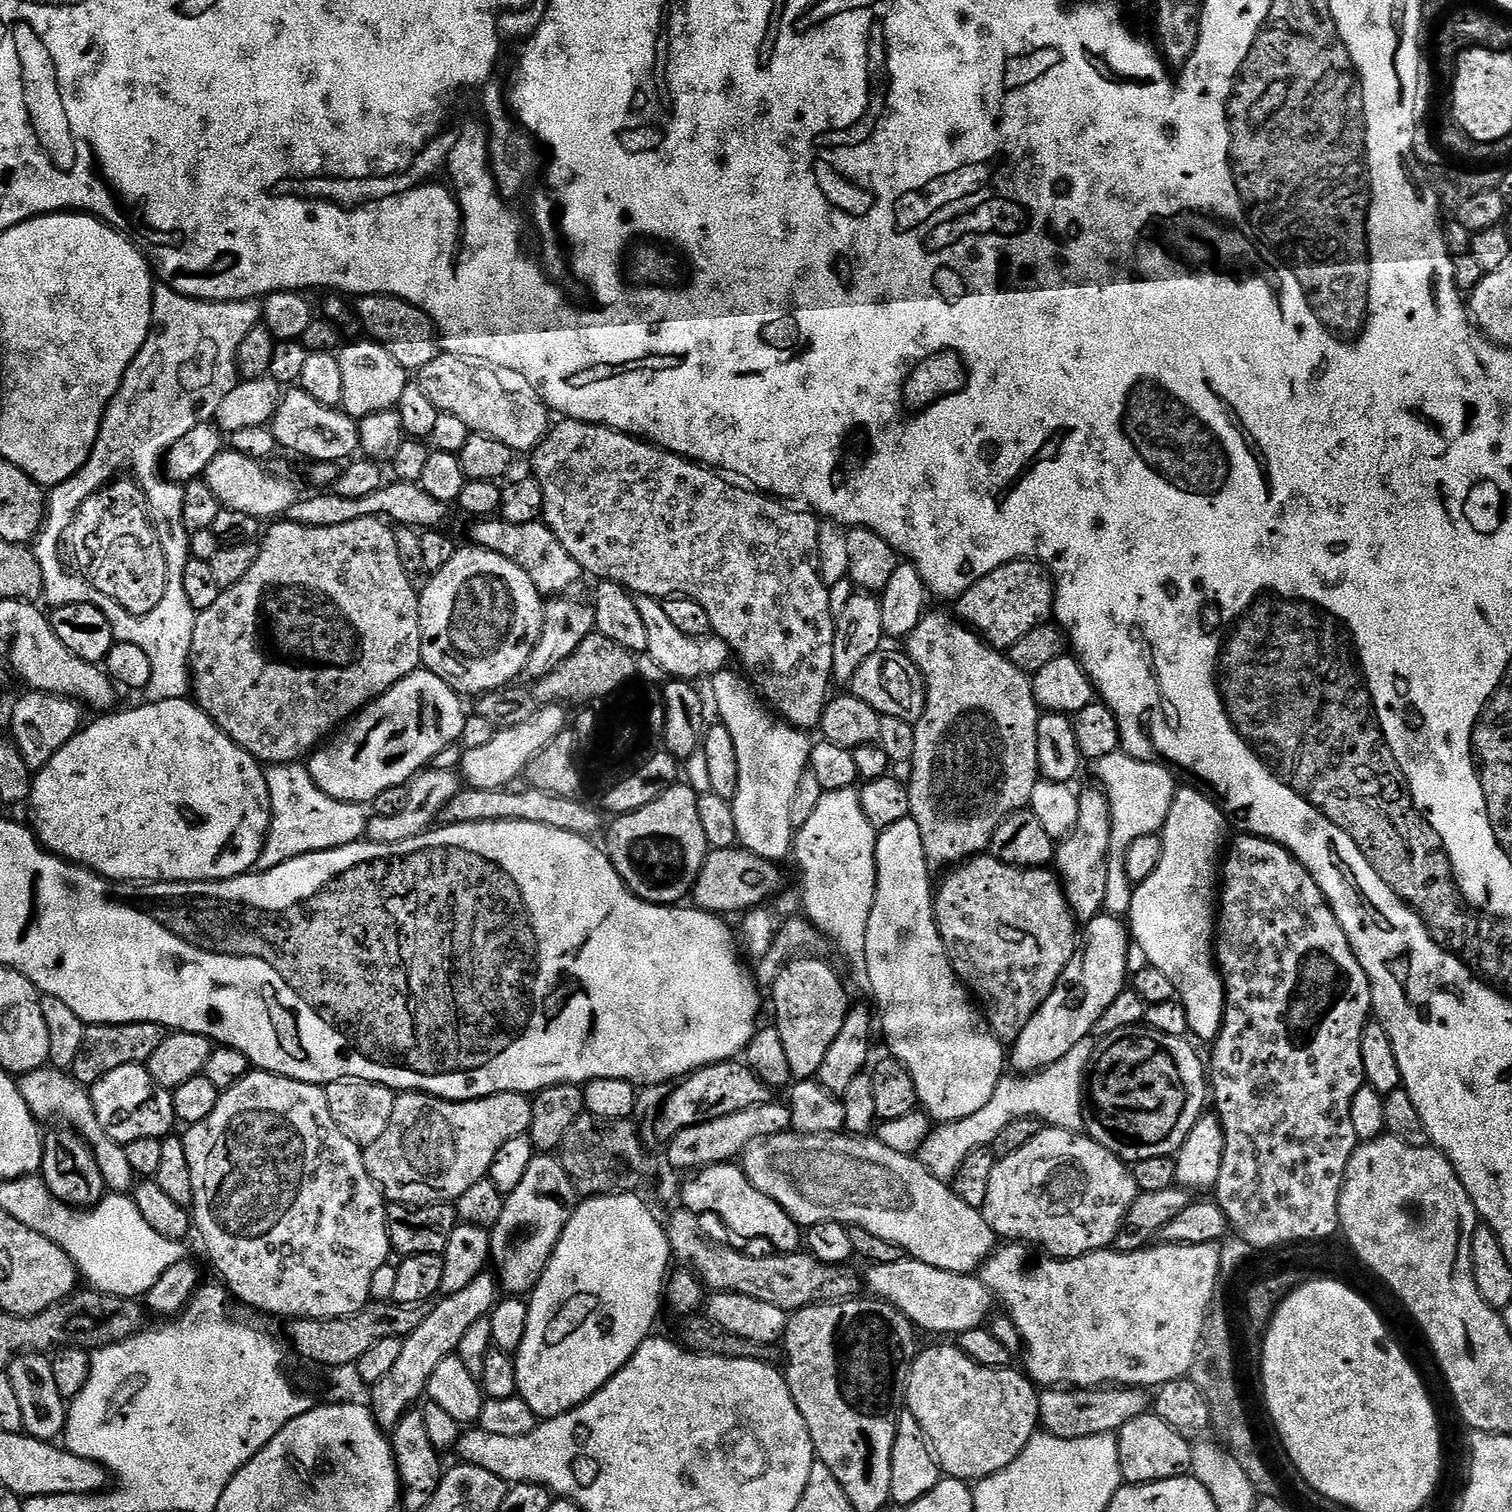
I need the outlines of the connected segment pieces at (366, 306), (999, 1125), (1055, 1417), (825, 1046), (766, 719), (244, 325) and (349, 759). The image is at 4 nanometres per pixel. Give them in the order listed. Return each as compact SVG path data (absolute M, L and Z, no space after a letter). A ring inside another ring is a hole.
M362 296L354 304L360 316L360 327L373 341L383 344L398 363L407 370L419 370L438 355L438 333L432 319L418 306L396 296Z
M1091 1039L1078 1042L1066 1058L1058 1058L1041 1072L1031 1074L1005 1074L1000 1077L990 1102L970 1114L967 1118L958 1118L954 1122L937 1123L922 1142L918 1159L925 1170L934 1178L945 1182L956 1179L956 1171L974 1154L974 1150L991 1146L994 1138L1010 1122L1018 1118L1030 1118L1043 1122L1053 1128L1065 1128L1071 1132L1080 1132L1084 1128L1084 1102L1086 1099L1086 1077L1092 1063L1094 1044Z
M1048 1386L1040 1392L1040 1423L1043 1431L1067 1440L1098 1434L1115 1434L1122 1426L1126 1426L1126 1422L1130 1422L1130 1418L1145 1415L1149 1408L1150 1396L1143 1388Z
M804 954L799 958L793 958L789 960L787 964L783 965L783 967L776 972L776 980L770 985L770 991L772 991L772 1000L776 1003L776 1021L774 1021L774 1027L776 1028L778 1034L781 1035L783 1049L786 1050L786 1057L790 1064L792 1075L797 1081L811 1080L818 1074L818 1070L822 1066L822 1061L826 1059L826 1054L830 1050L830 1045L834 1043L834 1038L837 1036L839 1031L842 1030L842 1022L846 1022L846 1014L848 1013L848 1009L850 1007L848 992L844 989L844 984L840 981L839 974L836 973L826 961L815 960L815 958L812 957L812 954Z
M732 671L714 673L710 684L712 700L720 711L719 723L730 730L734 750L738 750L738 790L730 802L736 835L749 852L773 862L784 862L794 848L790 802L794 802L794 794L809 767L808 755L812 752L813 741L808 740L807 731L793 728L773 715L762 703L755 687L739 671Z
M157 287L152 293L152 333L146 338L142 350L138 350L134 362L130 362L122 378L122 386L108 403L90 458L46 496L44 525L32 548L42 570L43 597L47 598L51 607L96 605L110 619L117 643L133 642L142 646L151 660L151 682L144 689L144 695L152 704L185 699L189 695L194 626L198 615L185 588L186 565L192 557L191 533L182 522L184 489L180 485L176 492L172 492L176 482L171 481L168 492L160 492L160 484L168 479L162 473L162 463L171 444L194 430L194 426L211 421L218 406L222 406L222 398L234 390L238 383L238 348L261 320L262 308L256 300L196 300L175 292L173 288ZM130 466L153 513L170 525L170 530L160 539L166 554L166 594L151 614L144 616L130 614L120 603L114 603L93 587L85 577L69 574L60 554L62 538L71 531L76 511L91 495L120 474L115 472ZM176 536L184 536L184 540L176 540Z
M427 670L414 671L406 678L402 678L400 681L398 681L398 683L396 683L396 685L386 694L382 694L379 696L379 698L372 701L371 704L366 705L355 718L347 721L346 727L339 733L339 735L335 737L335 739L317 748L311 756L307 757L307 770L309 774L312 775L320 789L326 794L333 796L336 800L345 800L351 804L363 805L367 805L369 802L374 802L378 798L378 794L382 794L382 790L390 790L395 784L407 785L417 772L425 771L425 769L427 769L429 765L435 761L432 760L435 758L435 756L442 755L452 743L455 742L456 744L457 741L461 739L464 721L466 719L466 711L464 712L463 706L460 705L460 700L461 697L453 690L453 688L451 688L449 684L442 682L442 678L438 678L434 675L434 673Z

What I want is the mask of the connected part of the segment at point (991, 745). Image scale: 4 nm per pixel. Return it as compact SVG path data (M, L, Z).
M929 611L920 619L920 624L914 626L914 630L906 638L906 654L920 668L924 676L924 685L928 688L928 701L924 707L924 713L920 720L915 721L914 727L914 754L910 761L912 768L912 780L907 781L910 794L910 806L912 807L910 818L918 822L918 830L922 830L922 846L926 850L926 858L933 869L948 870L953 866L959 866L965 860L987 853L992 846L992 835L1002 826L1007 816L1013 816L1015 812L1025 811L1031 805L1032 795L1038 781L1041 779L1040 763L1038 762L1038 722L1042 715L1042 709L1034 698L1034 690L1029 673L1018 670L1014 662L1001 649L992 647L979 632L963 623L952 624L953 617L944 612Z

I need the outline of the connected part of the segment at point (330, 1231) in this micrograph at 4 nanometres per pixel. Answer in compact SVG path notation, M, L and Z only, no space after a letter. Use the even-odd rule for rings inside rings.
M249 1071L246 1078L221 1091L213 1112L204 1121L191 1125L187 1131L188 1133L183 1133L182 1139L186 1161L189 1163L190 1178L193 1179L190 1215L194 1221L195 1231L200 1231L200 1236L208 1247L208 1256L212 1259L213 1266L220 1271L219 1279L235 1299L237 1296L242 1303L249 1304L260 1312L269 1312L272 1316L284 1316L283 1318L294 1320L342 1318L362 1310L364 1305L369 1303L372 1294L370 1282L374 1278L374 1270L389 1263L393 1255L392 1243L388 1237L388 1204L384 1193L366 1170L361 1145L351 1140L338 1126L338 1122L334 1122L334 1114L330 1114L327 1091L321 1085L298 1082L285 1076L276 1076L273 1072Z

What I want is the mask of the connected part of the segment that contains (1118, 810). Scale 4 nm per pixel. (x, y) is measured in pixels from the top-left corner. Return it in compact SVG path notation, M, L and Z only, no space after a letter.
M1123 750L1095 761L1099 787L1104 789L1112 811L1112 845L1108 855L1108 877L1106 878L1106 902L1103 911L1110 916L1127 917L1132 905L1134 885L1128 876L1126 859L1130 846L1138 838L1157 835L1163 829L1170 814L1170 806L1176 797L1177 781L1172 781L1169 769L1163 763L1151 760L1135 760Z

